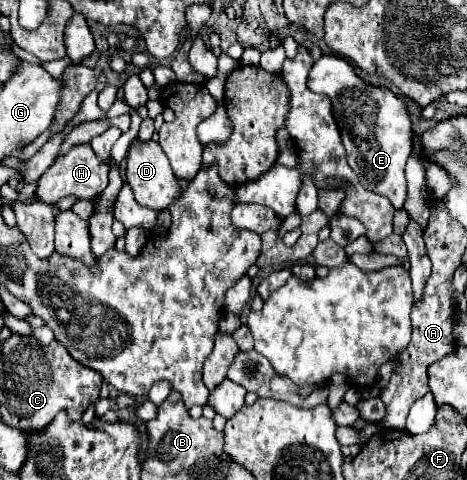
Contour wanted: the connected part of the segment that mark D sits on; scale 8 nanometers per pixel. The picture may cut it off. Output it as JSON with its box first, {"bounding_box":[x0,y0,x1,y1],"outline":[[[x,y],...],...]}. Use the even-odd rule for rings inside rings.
{"bounding_box":[126,139,176,211],"outline":[[[136,139],[132,143],[132,147],[126,155],[126,183],[132,187],[136,201],[154,211],[166,209],[176,197],[176,177],[172,173],[168,157],[160,149],[160,145],[154,141],[142,143]]]}

